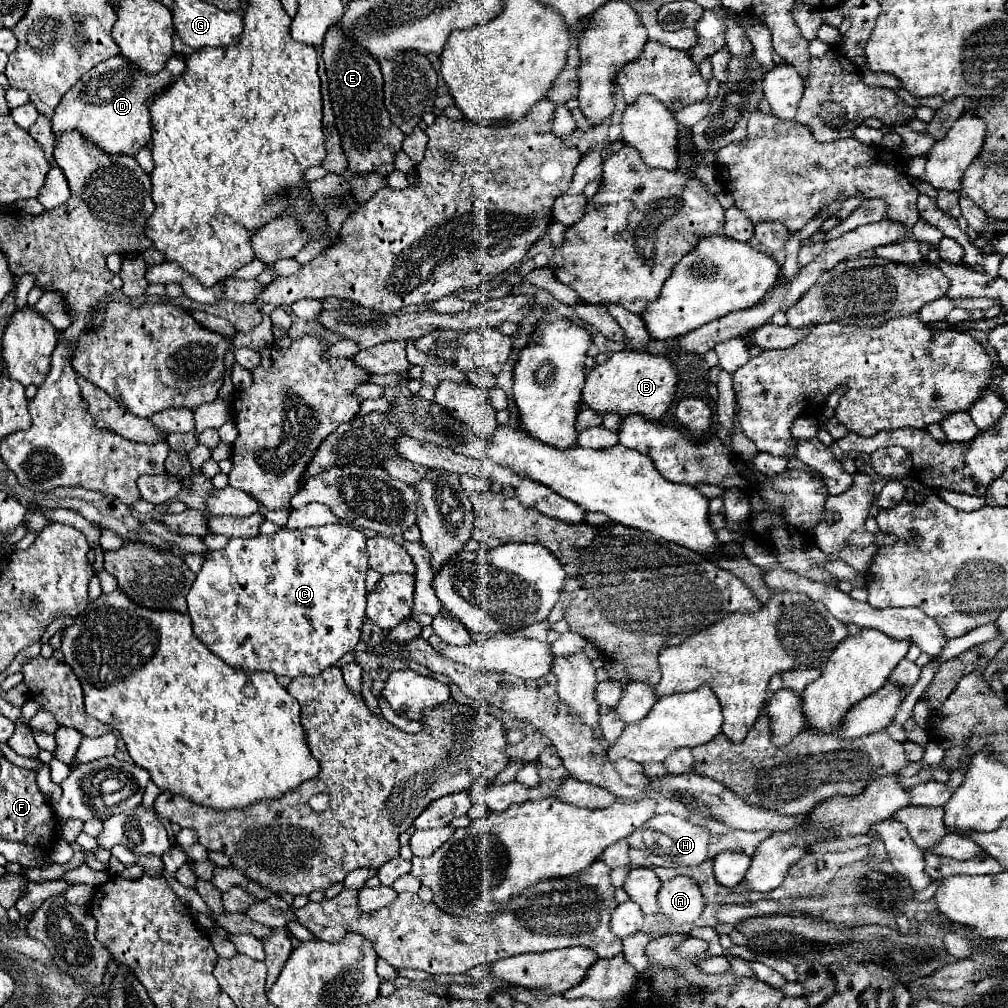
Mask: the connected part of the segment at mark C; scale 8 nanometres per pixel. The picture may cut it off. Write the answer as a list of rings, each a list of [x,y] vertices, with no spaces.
[[[325,524],[319,528],[303,528],[303,530],[279,530],[271,536],[255,536],[255,538],[231,538],[229,544],[223,550],[215,550],[209,554],[209,558],[203,562],[201,572],[197,574],[197,580],[193,582],[189,594],[187,594],[187,614],[193,622],[195,636],[205,642],[213,654],[223,658],[231,666],[239,666],[245,672],[273,672],[275,676],[317,676],[327,666],[333,666],[343,654],[355,650],[359,638],[361,638],[361,626],[365,616],[365,576],[367,576],[367,552],[365,552],[365,534],[351,526],[351,524]]]

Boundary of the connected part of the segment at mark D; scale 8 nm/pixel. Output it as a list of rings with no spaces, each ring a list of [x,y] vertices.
[[[173,54],[165,68],[155,74],[145,74],[135,68],[123,56],[113,56],[97,64],[91,72],[81,76],[81,80],[63,96],[61,104],[53,114],[53,132],[79,130],[91,142],[95,142],[103,152],[109,154],[129,154],[135,156],[139,148],[149,142],[149,104],[159,92],[171,86],[185,70],[185,56]]]

